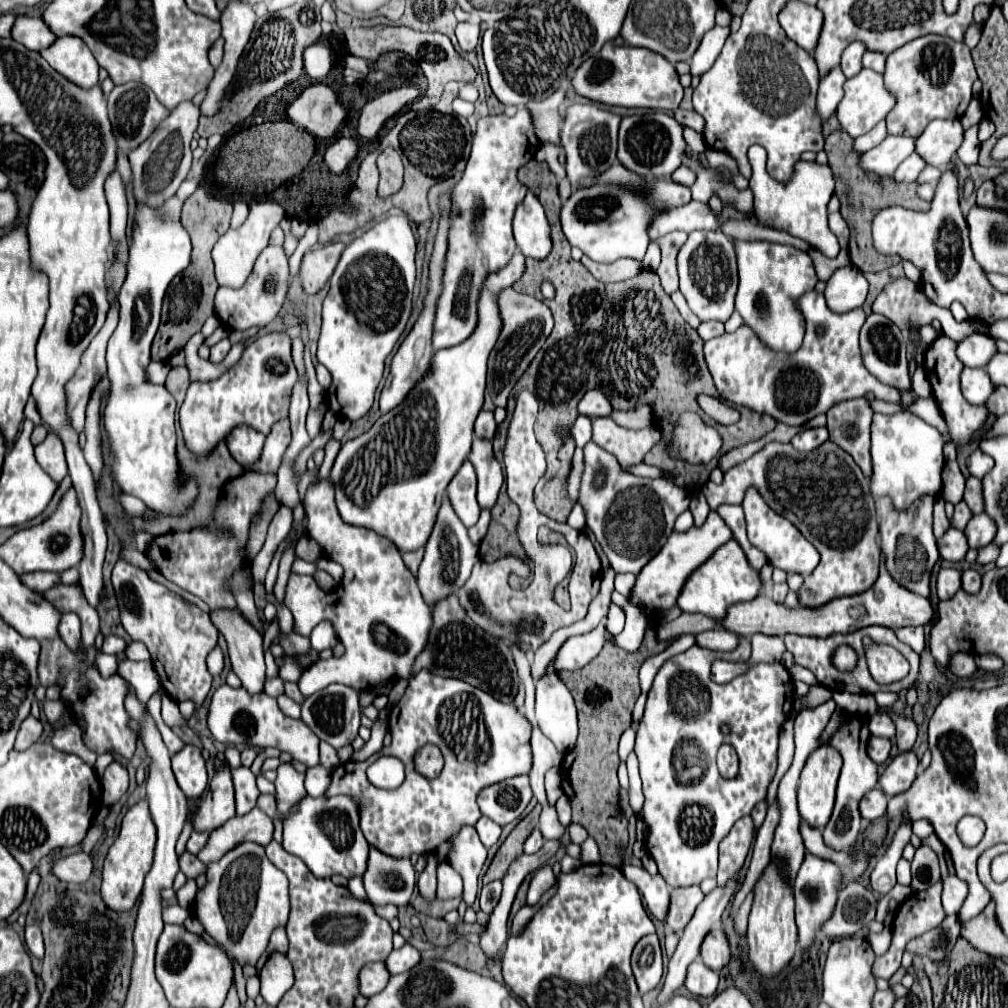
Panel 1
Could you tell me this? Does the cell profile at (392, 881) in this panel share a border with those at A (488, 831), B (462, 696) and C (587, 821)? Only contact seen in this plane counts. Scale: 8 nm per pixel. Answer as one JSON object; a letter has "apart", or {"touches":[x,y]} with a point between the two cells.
{"A":"apart","B":{"touches":[387,853]},"C":"apart"}

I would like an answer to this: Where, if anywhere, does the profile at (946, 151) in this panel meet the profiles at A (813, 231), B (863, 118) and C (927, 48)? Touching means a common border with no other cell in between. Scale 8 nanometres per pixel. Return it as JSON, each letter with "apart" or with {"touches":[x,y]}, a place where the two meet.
{"A":"apart","B":"apart","C":{"touches":[935,119]}}

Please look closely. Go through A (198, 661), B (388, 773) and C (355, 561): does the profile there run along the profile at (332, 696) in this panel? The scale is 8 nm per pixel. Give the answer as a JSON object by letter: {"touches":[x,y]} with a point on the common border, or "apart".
{"A":"apart","B":"apart","C":{"touches":[333,683]}}

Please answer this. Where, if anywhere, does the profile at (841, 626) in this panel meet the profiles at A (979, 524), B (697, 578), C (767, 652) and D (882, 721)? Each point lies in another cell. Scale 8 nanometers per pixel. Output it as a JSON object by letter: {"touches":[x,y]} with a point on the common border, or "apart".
{"A":"apart","B":{"touches":[742,601]},"C":{"touches":[766,635]},"D":"apart"}

